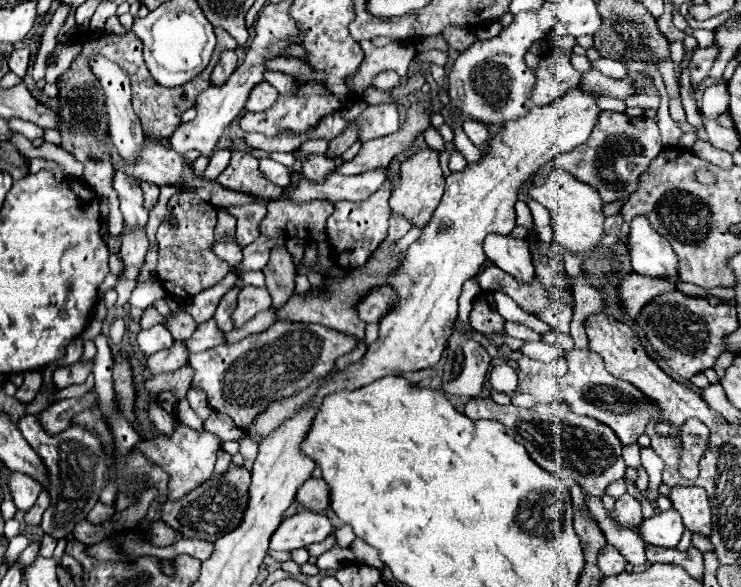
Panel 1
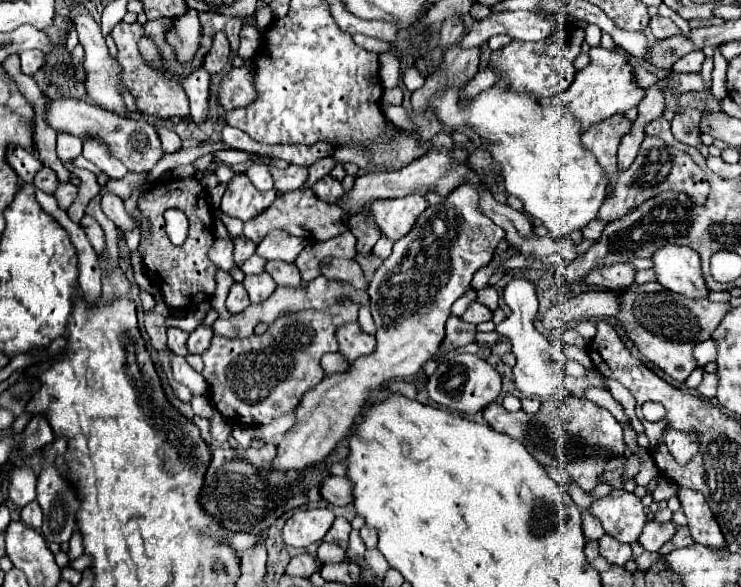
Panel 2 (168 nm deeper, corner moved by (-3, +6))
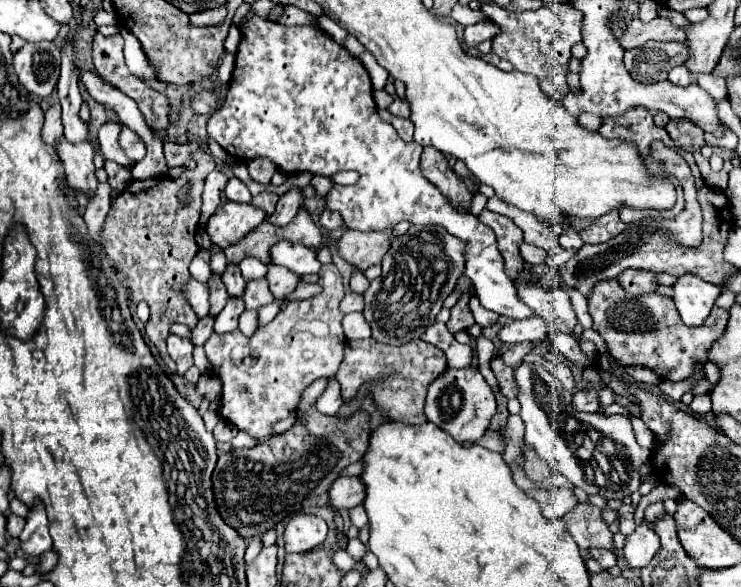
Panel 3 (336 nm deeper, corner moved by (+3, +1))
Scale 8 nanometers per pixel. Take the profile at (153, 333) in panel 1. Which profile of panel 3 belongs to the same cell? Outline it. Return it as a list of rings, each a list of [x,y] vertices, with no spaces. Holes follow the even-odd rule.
[[[170,335],[168,337],[168,353],[174,359],[176,367],[178,367],[178,375],[184,377],[184,373],[194,365],[192,361],[192,343],[190,339],[178,337],[178,335]]]

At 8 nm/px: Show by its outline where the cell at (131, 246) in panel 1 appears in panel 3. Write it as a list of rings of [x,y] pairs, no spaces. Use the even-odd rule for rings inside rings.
[[[62,139],[58,143],[58,155],[64,163],[68,185],[78,189],[86,199],[92,199],[92,195],[98,187],[96,167],[92,163],[92,157],[94,157],[92,143],[72,145],[66,139]]]

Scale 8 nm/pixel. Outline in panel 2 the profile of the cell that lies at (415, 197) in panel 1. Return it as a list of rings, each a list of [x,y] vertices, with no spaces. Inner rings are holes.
[[[410,194],[394,200],[374,200],[368,206],[368,212],[380,236],[396,242],[412,230],[416,218],[426,210],[426,206],[424,196]]]

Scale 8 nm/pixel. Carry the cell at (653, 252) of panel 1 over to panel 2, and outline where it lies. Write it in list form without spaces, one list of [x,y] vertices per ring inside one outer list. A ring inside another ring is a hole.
[[[666,244],[662,246],[654,256],[654,272],[658,274],[658,282],[662,286],[666,286],[668,290],[674,290],[676,294],[684,294],[686,298],[708,298],[708,286],[702,274],[702,266],[700,266],[700,258],[694,250],[690,250],[688,246],[676,246],[676,244]]]

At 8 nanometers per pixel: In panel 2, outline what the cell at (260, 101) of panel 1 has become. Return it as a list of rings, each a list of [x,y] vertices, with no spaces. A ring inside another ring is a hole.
[[[246,66],[232,68],[228,74],[222,76],[218,88],[218,104],[224,110],[234,110],[254,102],[256,88],[252,82],[252,72]]]

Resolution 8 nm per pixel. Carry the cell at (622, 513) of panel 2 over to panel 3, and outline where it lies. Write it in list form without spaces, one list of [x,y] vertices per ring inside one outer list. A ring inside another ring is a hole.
[[[580,503],[564,515],[568,531],[580,549],[614,549],[614,535],[602,517],[602,511],[590,503]]]

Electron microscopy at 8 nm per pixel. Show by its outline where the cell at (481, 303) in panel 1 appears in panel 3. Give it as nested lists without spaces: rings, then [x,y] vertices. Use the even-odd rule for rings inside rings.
[[[464,293],[460,297],[460,301],[452,307],[452,315],[446,323],[450,333],[458,333],[458,331],[464,331],[464,329],[474,325],[474,317],[472,317],[472,311],[468,307],[468,299],[470,299],[470,293]]]

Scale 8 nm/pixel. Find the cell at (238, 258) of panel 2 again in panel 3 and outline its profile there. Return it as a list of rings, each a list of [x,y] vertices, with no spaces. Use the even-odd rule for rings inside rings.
[[[228,263],[226,273],[222,275],[222,281],[224,281],[224,285],[226,285],[226,289],[228,289],[228,293],[232,297],[240,297],[244,293],[246,281],[242,279],[242,273],[240,273],[238,263]]]

